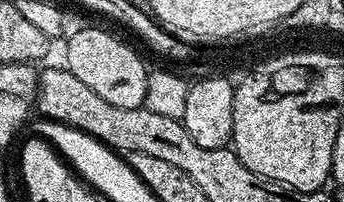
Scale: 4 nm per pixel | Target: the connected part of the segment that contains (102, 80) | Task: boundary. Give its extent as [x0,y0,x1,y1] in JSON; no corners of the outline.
[63,28,150,110]

